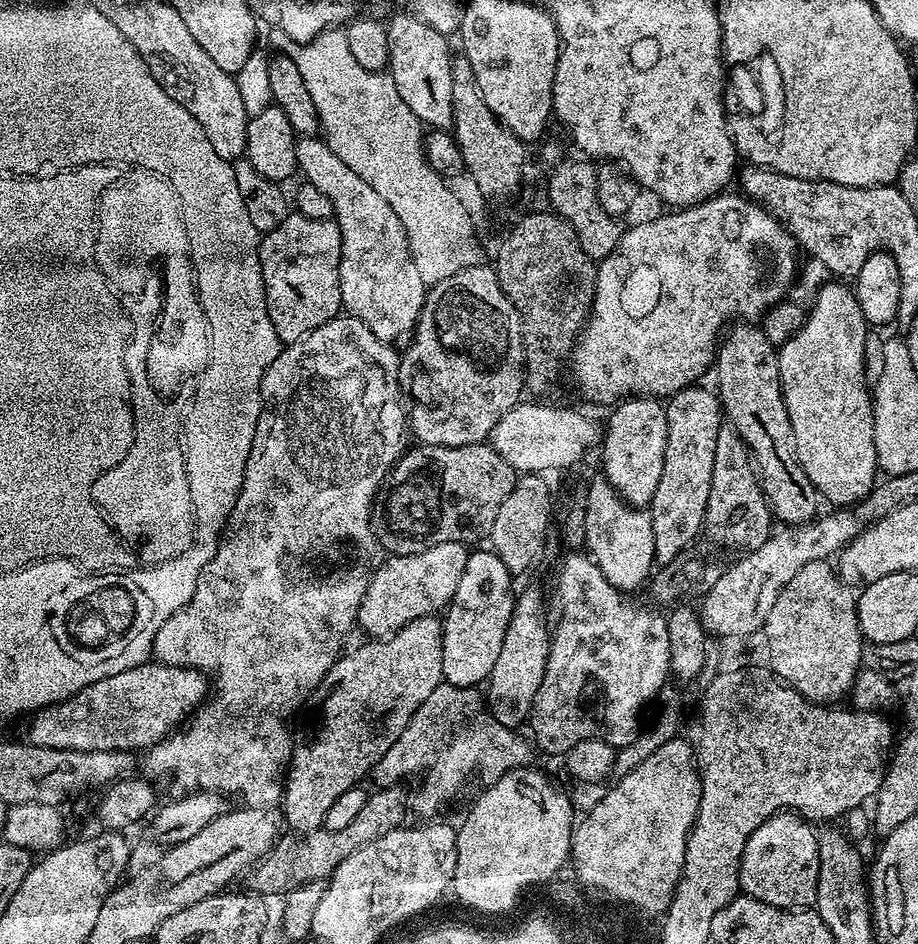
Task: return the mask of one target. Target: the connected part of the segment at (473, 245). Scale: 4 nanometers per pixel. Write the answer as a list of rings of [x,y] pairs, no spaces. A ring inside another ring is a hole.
[[[340,30],[323,32],[309,44],[296,44],[293,49],[290,55],[294,66],[298,66],[298,74],[302,74],[302,82],[306,82],[306,90],[310,90],[310,98],[314,98],[323,139],[330,150],[342,158],[342,162],[346,162],[359,178],[382,194],[391,209],[398,214],[422,282],[431,286],[450,278],[450,274],[458,274],[458,270],[466,270],[481,263],[480,240],[474,234],[473,224],[466,218],[457,199],[450,194],[445,180],[426,162],[425,129],[414,110],[402,102],[402,94],[398,94],[398,86],[394,86],[391,75],[362,70],[362,66],[358,66],[357,60],[350,55],[350,46],[346,46],[346,38]]]

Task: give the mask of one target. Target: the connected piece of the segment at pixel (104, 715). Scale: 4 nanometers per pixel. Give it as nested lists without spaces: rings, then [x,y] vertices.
[[[159,662],[139,664],[122,674],[110,674],[110,678],[102,678],[86,686],[71,700],[63,700],[61,704],[52,704],[35,713],[27,721],[27,743],[83,752],[123,752],[131,749],[131,744],[157,744],[164,737],[172,735],[174,730],[181,727],[182,722],[189,719],[190,714],[195,713],[199,705],[205,703],[204,680],[206,681],[205,673],[198,672],[195,668],[179,668]]]

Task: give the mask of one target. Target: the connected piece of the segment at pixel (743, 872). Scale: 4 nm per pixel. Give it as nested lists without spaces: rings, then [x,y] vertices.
[[[787,810],[777,812],[750,838],[740,859],[740,892],[775,908],[808,910],[816,903],[820,873],[818,832],[803,816]]]

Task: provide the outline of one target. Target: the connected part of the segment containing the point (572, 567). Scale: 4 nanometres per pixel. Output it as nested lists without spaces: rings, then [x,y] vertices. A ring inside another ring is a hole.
[[[583,551],[580,552],[570,553],[560,564],[560,577],[556,580],[556,604],[560,607],[560,613],[556,616],[556,624],[554,620],[550,628],[546,674],[542,678],[542,686],[537,694],[540,700],[544,700],[544,704],[540,704],[540,712],[544,712],[544,720],[552,720],[553,716],[572,716],[572,720],[560,720],[560,724],[544,724],[544,728],[540,728],[540,724],[536,724],[536,732],[544,732],[544,736],[548,736],[548,740],[544,740],[544,749],[560,748],[560,744],[564,744],[564,740],[568,740],[568,744],[572,745],[572,732],[576,732],[576,736],[586,736],[589,740],[604,740],[607,744],[619,750],[625,748],[636,737],[638,725],[641,723],[641,721],[639,722],[640,711],[663,690],[664,683],[670,680],[668,670],[668,663],[670,662],[668,621],[663,615],[659,616],[658,613],[651,612],[650,609],[643,608],[640,604],[635,604],[632,598],[621,592],[619,588],[610,586],[610,582],[606,582],[600,567]]]

